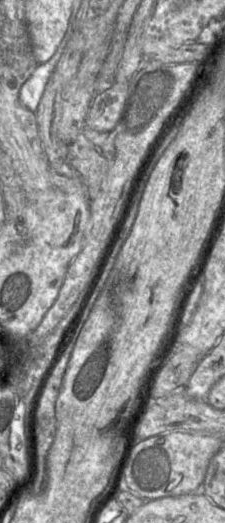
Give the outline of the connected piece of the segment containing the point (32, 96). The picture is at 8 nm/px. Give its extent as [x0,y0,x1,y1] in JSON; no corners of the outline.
[19,39,69,112]

